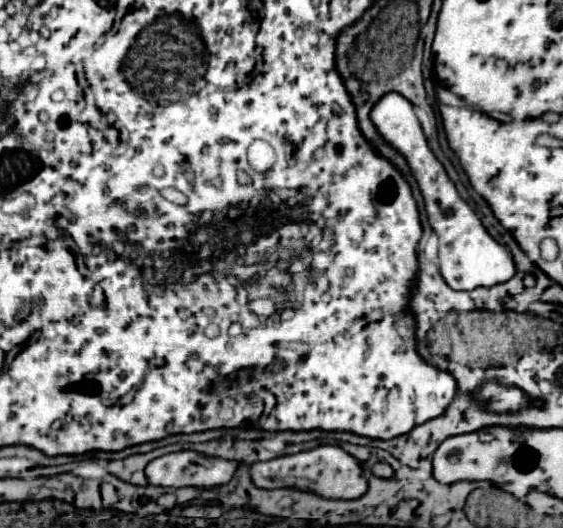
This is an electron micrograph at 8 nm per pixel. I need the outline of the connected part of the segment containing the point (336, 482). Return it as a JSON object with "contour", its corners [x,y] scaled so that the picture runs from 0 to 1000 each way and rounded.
{"contour":[[[565,845],[558,852],[497,864],[476,875],[455,875],[444,898],[448,905],[458,905],[458,913],[451,913],[458,924],[476,924],[476,928],[529,924],[529,928],[551,928],[575,943],[604,943],[604,947],[639,943],[654,920],[650,905],[643,902],[647,890],[639,886],[636,871],[615,860],[604,845]]]}

